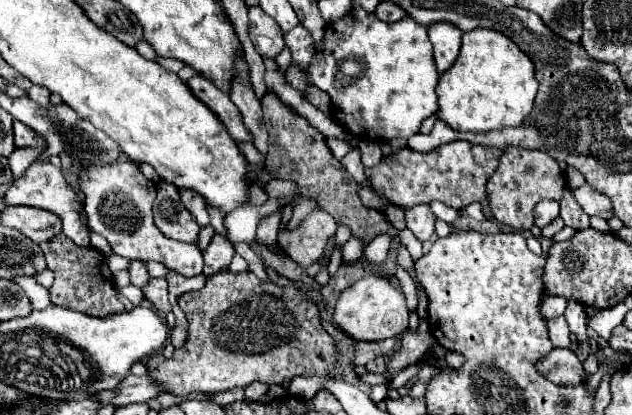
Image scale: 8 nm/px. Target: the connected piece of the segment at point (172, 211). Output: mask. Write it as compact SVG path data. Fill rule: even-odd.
M158 183L158 195L154 201L154 223L170 239L186 243L196 243L198 239L200 227L196 219L188 213L188 209L182 205L180 191L172 183Z

